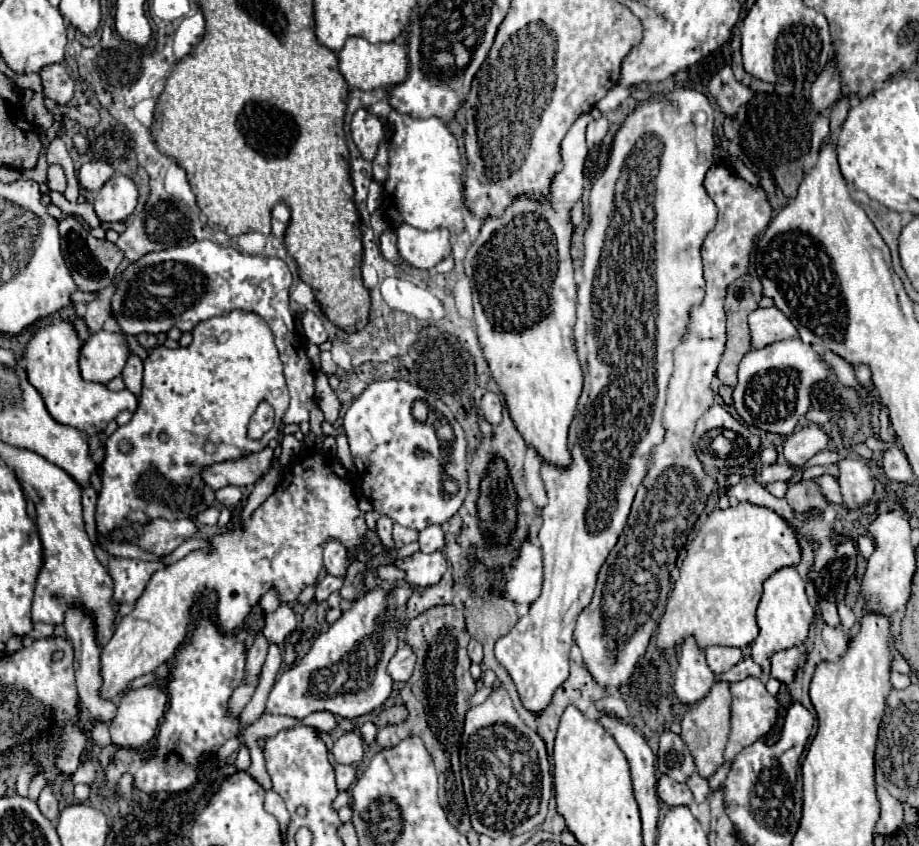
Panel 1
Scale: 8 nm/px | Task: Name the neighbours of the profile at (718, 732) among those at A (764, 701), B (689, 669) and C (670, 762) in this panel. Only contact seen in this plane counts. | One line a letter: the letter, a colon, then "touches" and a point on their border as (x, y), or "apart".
A: touches (730, 723)
B: touches (704, 696)
C: touches (689, 752)

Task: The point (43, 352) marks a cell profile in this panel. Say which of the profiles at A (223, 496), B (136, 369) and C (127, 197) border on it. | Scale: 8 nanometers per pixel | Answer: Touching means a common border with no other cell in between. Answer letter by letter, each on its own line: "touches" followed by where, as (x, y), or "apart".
A: apart
B: touches (131, 391)
C: apart

